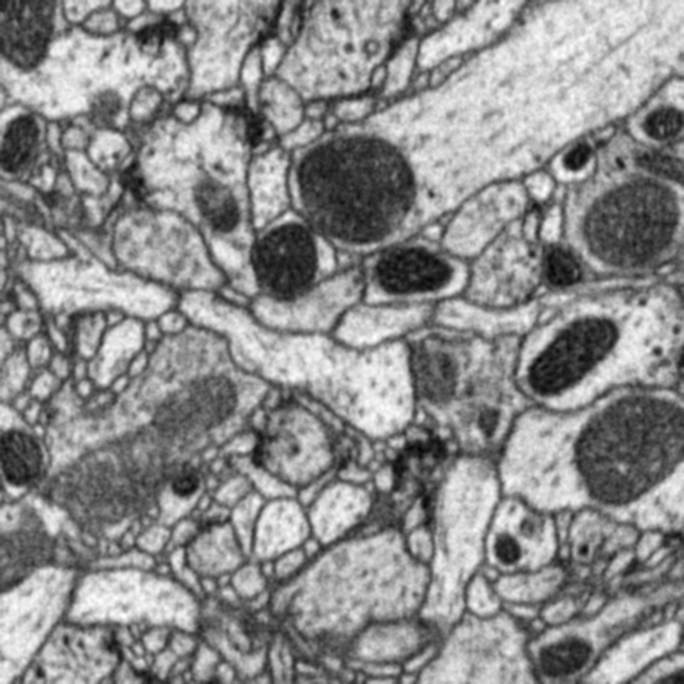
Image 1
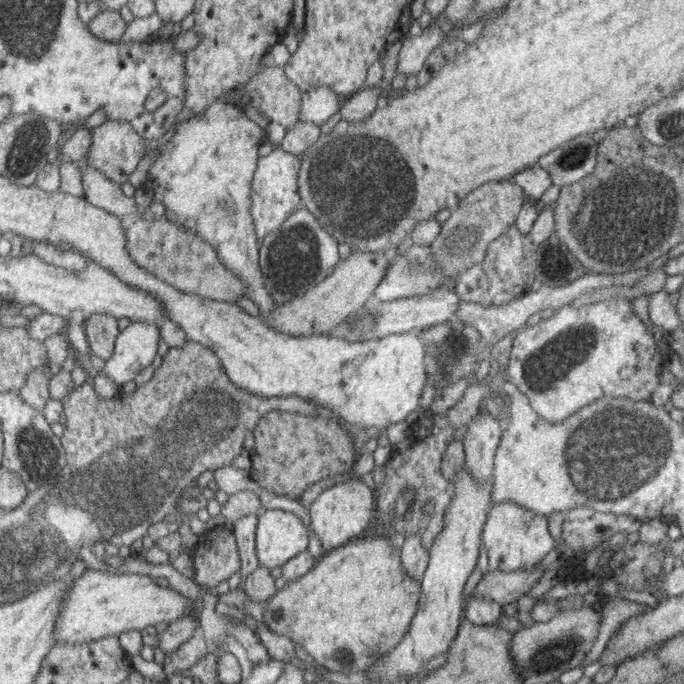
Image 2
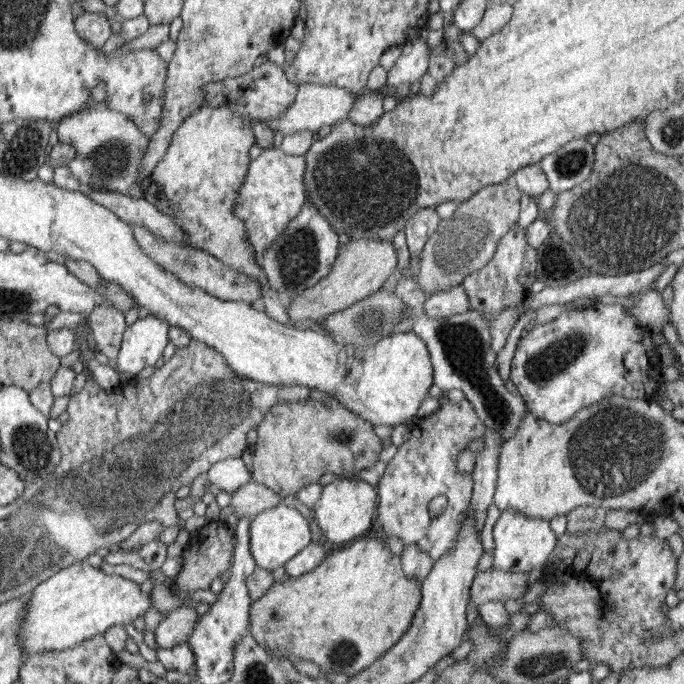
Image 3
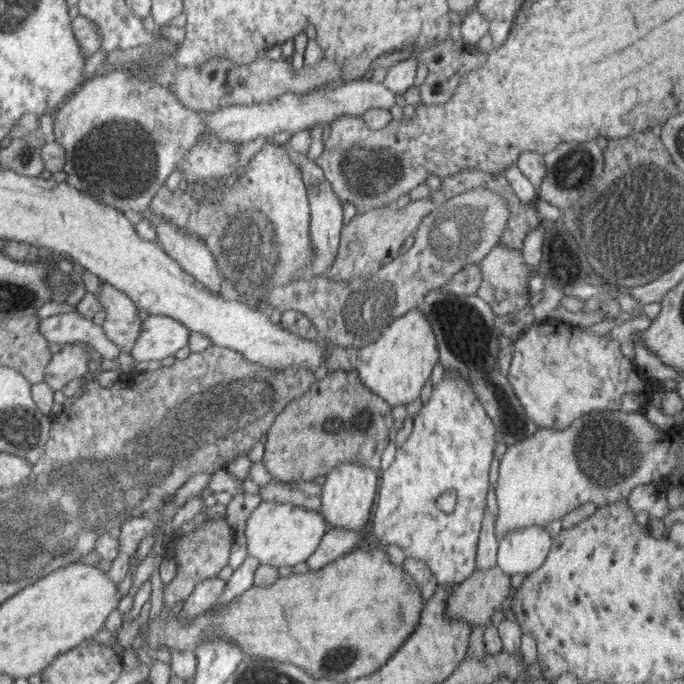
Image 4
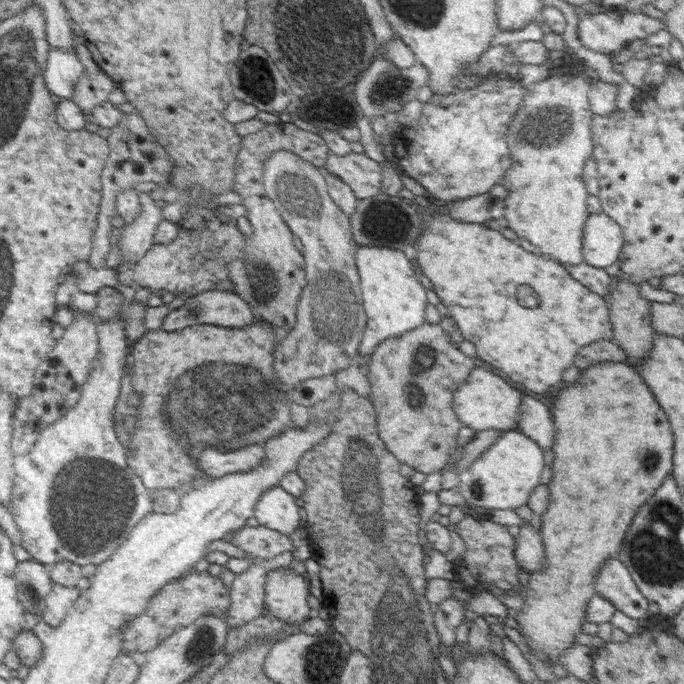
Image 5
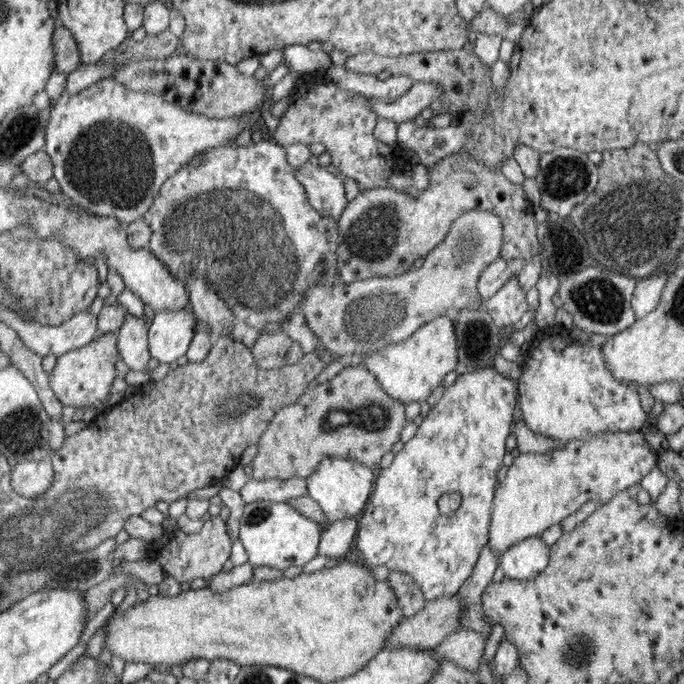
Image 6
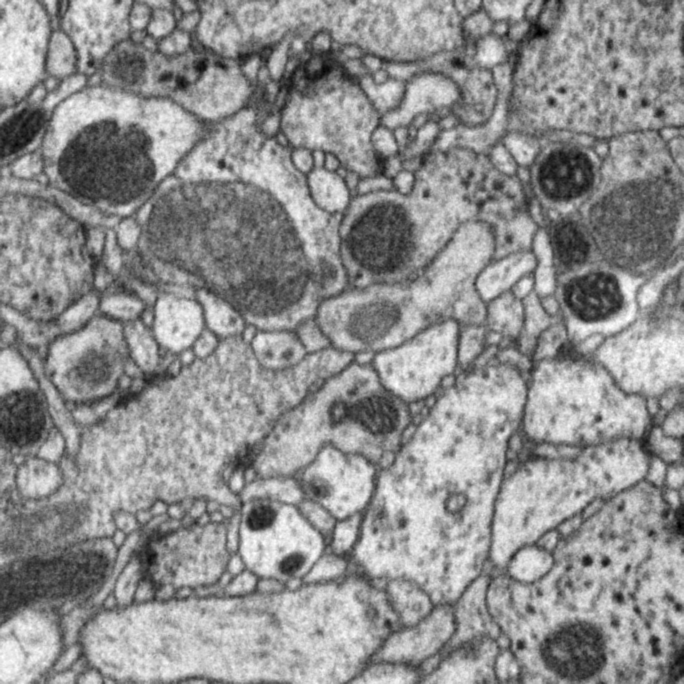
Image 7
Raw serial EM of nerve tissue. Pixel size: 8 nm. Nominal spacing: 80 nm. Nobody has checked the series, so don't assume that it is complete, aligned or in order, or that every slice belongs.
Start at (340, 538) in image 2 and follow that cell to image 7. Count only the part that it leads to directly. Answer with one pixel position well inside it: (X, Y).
(343, 483)

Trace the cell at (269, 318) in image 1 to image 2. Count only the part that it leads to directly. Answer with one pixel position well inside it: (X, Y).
(327, 308)

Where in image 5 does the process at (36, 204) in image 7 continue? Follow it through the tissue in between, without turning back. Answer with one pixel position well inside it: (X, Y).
(181, 602)

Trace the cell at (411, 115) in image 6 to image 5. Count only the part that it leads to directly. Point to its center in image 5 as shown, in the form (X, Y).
(136, 238)

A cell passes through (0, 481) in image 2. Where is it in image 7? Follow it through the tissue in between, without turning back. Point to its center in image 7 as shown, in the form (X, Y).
(37, 479)

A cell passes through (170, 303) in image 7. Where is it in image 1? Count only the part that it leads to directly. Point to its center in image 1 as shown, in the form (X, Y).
(121, 343)

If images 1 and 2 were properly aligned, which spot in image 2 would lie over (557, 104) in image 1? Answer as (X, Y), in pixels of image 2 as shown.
(557, 101)

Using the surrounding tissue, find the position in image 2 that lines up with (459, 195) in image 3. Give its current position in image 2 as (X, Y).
(457, 197)

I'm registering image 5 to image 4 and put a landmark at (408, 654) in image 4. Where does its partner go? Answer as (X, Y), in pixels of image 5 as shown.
(662, 389)

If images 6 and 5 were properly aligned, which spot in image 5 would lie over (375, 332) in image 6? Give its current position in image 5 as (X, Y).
(348, 312)

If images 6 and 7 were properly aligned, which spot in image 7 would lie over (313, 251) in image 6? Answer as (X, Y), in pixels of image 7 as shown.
(314, 254)

